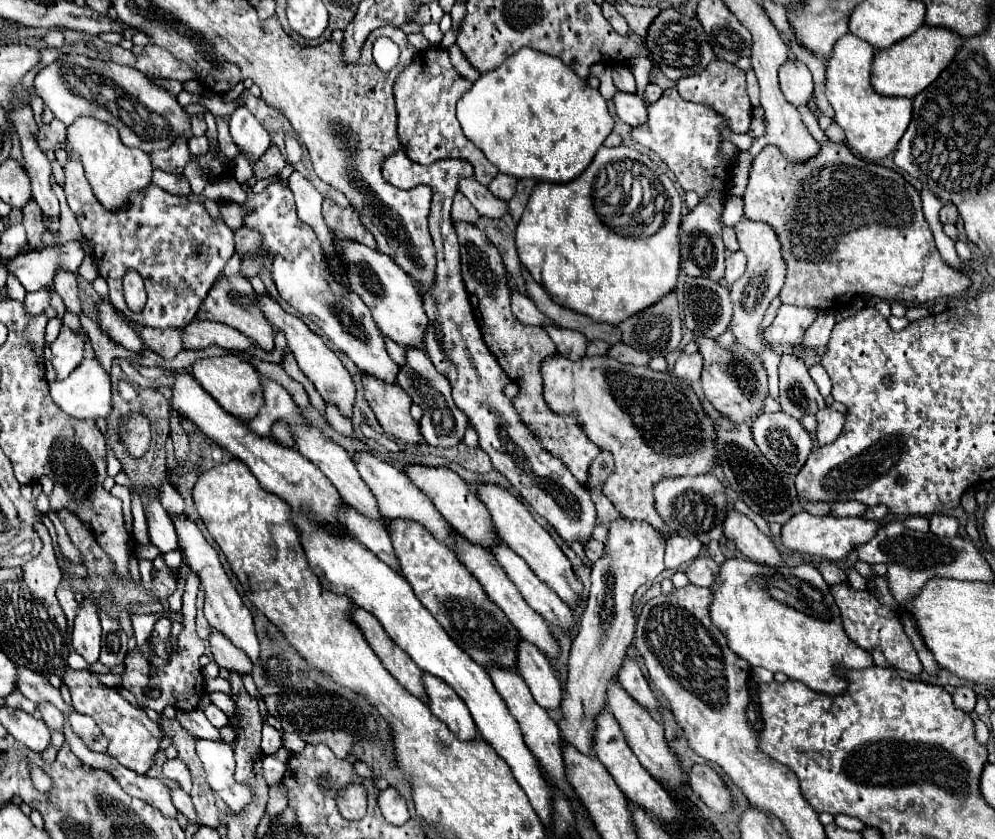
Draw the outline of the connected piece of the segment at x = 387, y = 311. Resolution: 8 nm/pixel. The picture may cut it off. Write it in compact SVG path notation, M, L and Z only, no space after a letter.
M335 239L335 253L351 281L351 291L357 293L369 307L381 333L401 347L421 347L423 333L427 329L427 315L423 311L419 289L411 277L393 259L389 259L389 255L383 255L379 249L371 249L351 239Z

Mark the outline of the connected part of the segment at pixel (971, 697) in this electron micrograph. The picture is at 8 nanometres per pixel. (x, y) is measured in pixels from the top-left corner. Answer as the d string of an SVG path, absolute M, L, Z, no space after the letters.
M957 687L953 699L955 699L955 705L959 709L963 709L963 711L973 711L975 709L975 703L977 703L975 691L971 691L969 687Z

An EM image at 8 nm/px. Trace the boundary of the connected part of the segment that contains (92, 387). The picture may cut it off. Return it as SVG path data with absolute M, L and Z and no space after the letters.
M83 359L81 365L63 381L53 381L49 383L49 393L51 399L71 417L75 419L105 419L109 421L109 415L113 411L113 401L111 401L111 383L109 375L101 367L97 359Z

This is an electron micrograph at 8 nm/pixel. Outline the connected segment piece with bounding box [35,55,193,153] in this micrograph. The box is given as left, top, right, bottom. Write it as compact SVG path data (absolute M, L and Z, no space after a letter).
M61 55L35 75L35 89L53 115L71 125L77 117L95 117L117 127L121 141L129 147L139 147L145 153L169 149L177 135L191 139L189 117L173 95L149 83L137 69L123 67L111 61L99 61L85 55Z

